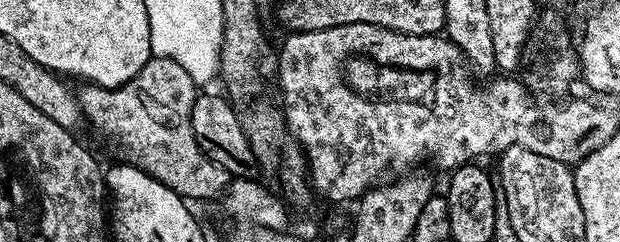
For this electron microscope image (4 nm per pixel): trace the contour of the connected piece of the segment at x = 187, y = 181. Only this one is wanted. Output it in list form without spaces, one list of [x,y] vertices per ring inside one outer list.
[[[153,57],[151,61],[146,63],[146,67],[142,67],[142,71],[138,71],[138,75],[134,75],[134,79],[130,79],[125,85],[120,85],[116,89],[103,89],[100,85],[83,86],[84,90],[79,90],[78,96],[80,99],[80,111],[85,122],[88,121],[101,133],[104,137],[109,137],[112,141],[117,141],[124,149],[129,149],[132,152],[131,160],[140,168],[144,169],[154,179],[158,179],[166,187],[170,187],[174,192],[180,194],[185,199],[191,199],[193,197],[196,201],[204,201],[207,197],[219,198],[221,194],[225,192],[230,184],[230,174],[225,171],[222,166],[214,164],[208,156],[202,151],[202,147],[198,147],[198,139],[194,139],[194,131],[192,130],[192,124],[190,123],[190,115],[192,114],[192,108],[196,102],[198,96],[198,86],[194,79],[190,79],[190,75],[184,68],[178,67],[178,63],[174,63],[170,59],[165,57]]]

